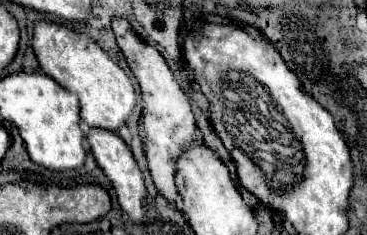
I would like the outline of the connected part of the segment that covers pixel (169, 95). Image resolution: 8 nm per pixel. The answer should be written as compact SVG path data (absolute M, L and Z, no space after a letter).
M115 18L113 30L117 36L117 44L135 74L139 86L141 86L141 98L143 98L143 122L139 124L139 136L145 142L145 154L149 162L149 170L155 182L155 188L167 198L169 204L179 204L179 192L175 186L175 172L177 172L177 160L189 148L197 138L197 124L195 116L191 112L189 98L177 84L173 72L169 70L165 58L149 44L145 44L129 26L127 20Z

